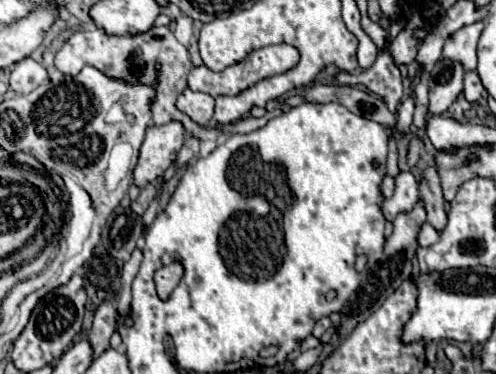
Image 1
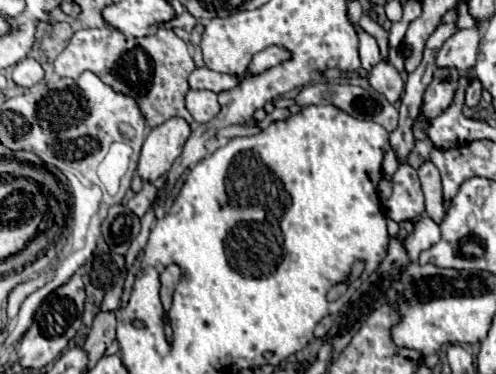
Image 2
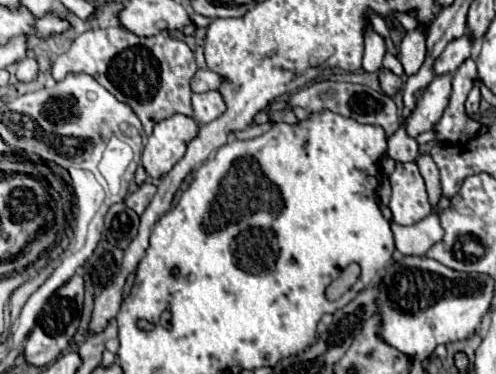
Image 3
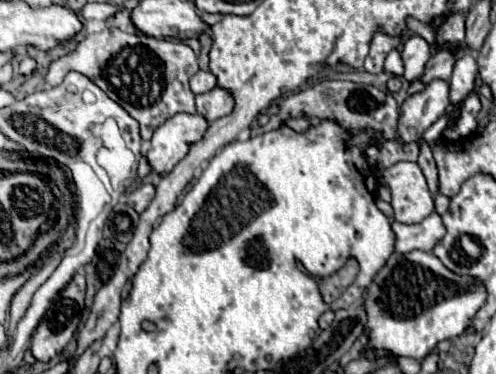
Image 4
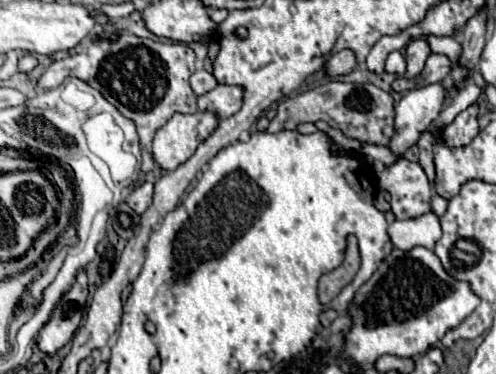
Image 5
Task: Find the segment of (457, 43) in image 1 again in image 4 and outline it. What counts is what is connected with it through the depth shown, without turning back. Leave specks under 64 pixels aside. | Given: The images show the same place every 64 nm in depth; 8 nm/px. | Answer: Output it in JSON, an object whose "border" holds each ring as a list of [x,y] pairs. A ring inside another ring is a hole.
{"border":[[[460,48],[460,52],[458,52],[456,56],[450,54],[448,50],[436,52],[436,54],[428,60],[428,64],[426,64],[426,70],[424,70],[424,74],[422,74],[422,82],[428,84],[428,82],[432,82],[432,80],[436,80],[436,78],[440,78],[440,80],[450,80],[454,60],[460,58],[462,54],[464,54],[462,48]]]}

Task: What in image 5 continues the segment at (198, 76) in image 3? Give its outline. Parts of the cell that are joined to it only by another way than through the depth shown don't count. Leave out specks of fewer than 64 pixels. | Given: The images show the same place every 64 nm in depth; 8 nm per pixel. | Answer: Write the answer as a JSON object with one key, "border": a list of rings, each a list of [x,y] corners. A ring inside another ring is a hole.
{"border":[[[198,70],[198,72],[194,72],[194,74],[190,76],[190,86],[192,86],[192,92],[194,92],[196,96],[202,96],[202,94],[214,90],[216,78],[214,78],[210,72],[206,72],[206,70]]]}

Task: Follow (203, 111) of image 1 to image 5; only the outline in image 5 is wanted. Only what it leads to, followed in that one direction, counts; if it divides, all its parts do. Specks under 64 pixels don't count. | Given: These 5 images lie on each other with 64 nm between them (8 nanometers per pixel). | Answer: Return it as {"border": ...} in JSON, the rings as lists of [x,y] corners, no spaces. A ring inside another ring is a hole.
{"border":[[[220,84],[212,92],[198,98],[200,110],[214,110],[220,118],[236,114],[244,104],[244,88]]]}

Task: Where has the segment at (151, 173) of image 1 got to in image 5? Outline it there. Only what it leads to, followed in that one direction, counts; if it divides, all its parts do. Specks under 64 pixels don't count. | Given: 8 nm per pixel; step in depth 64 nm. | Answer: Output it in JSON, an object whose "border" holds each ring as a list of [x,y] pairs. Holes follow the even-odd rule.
{"border":[[[216,112],[196,114],[174,114],[158,132],[152,142],[154,160],[164,168],[172,170],[184,164],[188,156],[218,128]]]}

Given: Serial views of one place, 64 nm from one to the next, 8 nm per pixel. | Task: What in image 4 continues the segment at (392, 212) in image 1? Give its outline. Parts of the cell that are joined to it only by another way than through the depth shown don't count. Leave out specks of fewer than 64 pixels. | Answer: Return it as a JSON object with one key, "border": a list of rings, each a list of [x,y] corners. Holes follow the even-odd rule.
{"border":[[[398,162],[380,172],[380,180],[392,192],[394,220],[414,224],[434,212],[434,200],[416,162]]]}

